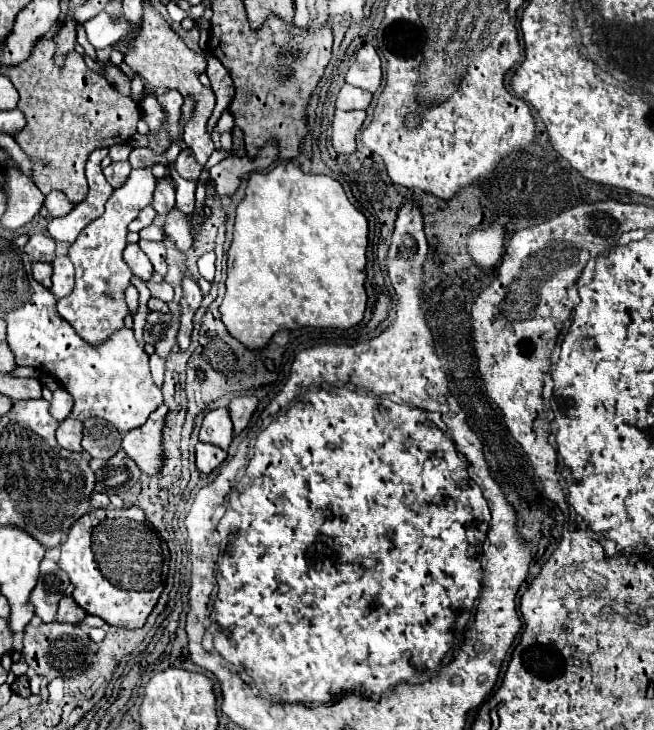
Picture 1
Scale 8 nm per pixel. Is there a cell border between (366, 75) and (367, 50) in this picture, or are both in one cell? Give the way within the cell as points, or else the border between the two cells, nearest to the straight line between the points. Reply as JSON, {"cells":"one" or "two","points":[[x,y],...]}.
{"cells":"one","points":[[368,64]]}

